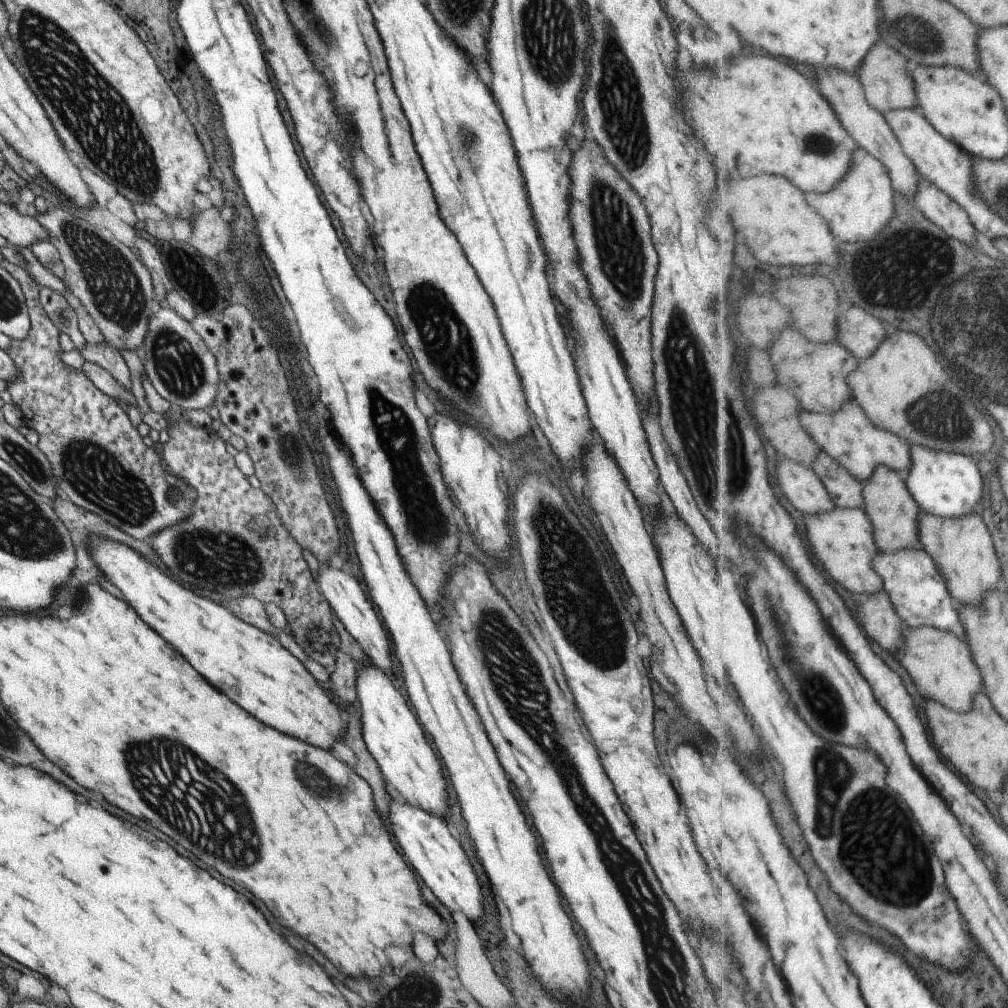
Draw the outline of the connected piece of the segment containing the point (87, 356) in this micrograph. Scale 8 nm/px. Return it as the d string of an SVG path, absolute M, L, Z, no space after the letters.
M107 342L85 343L83 348L78 350L85 361L91 361L106 370L125 390L131 388L129 370L121 357L119 351Z

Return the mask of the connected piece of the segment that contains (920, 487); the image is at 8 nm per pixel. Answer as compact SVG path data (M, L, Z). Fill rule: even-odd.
M914 444L911 450L912 469L904 476L921 510L945 518L979 513L976 506L979 506L983 498L983 478L976 458L957 451L935 450L922 444Z

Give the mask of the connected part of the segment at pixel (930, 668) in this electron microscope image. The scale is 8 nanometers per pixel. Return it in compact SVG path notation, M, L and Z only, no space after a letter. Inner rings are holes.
M905 626L904 642L900 656L895 659L912 676L927 698L961 713L975 706L977 696L984 692L984 678L967 641L934 626L922 626L919 629Z

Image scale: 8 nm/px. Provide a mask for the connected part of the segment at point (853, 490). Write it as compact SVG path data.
M821 451L811 466L823 481L835 504L841 508L863 508L864 484L828 452Z

